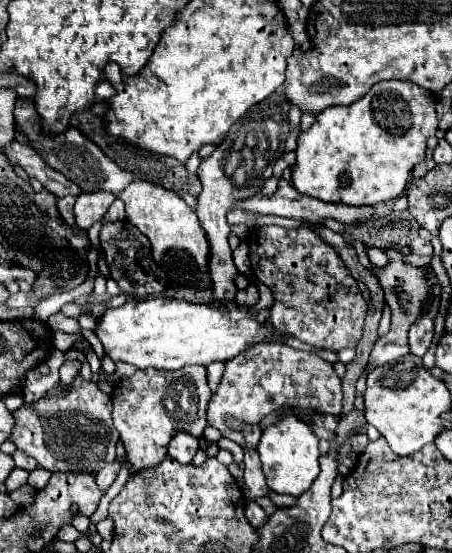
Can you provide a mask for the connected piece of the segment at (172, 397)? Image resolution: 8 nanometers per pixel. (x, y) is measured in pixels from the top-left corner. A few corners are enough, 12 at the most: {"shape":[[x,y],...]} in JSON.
{"shape":[[204,365],[122,379],[112,419],[132,473],[208,425]]}

